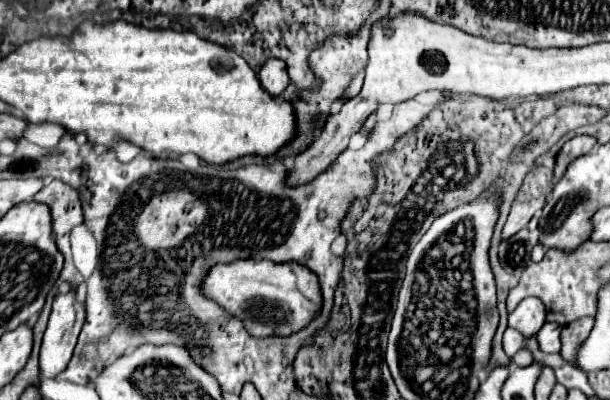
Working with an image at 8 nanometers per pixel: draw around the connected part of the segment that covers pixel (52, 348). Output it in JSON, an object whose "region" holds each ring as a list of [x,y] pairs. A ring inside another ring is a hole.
{"region":[[[74,289],[56,295],[40,349],[40,381],[56,377],[68,367],[84,319],[86,311],[84,305],[76,303]]]}

